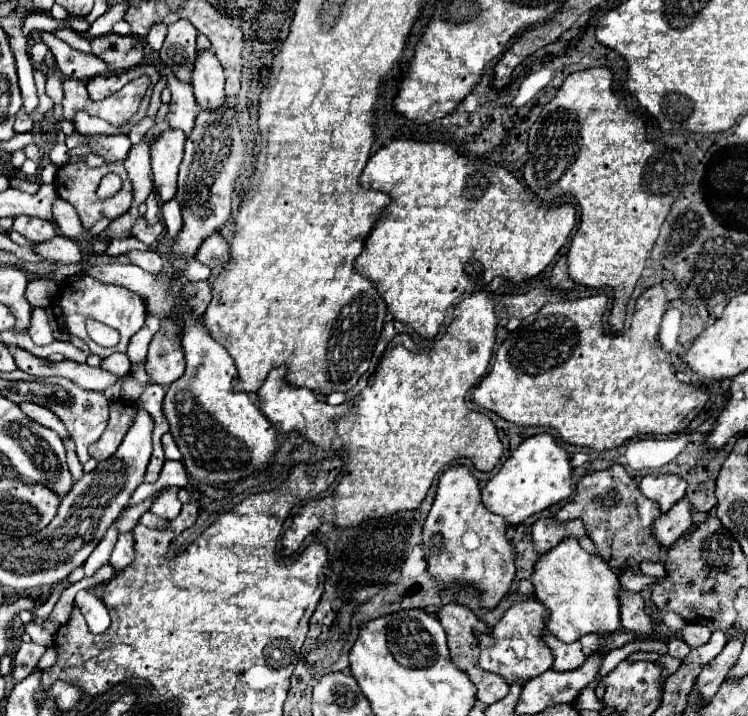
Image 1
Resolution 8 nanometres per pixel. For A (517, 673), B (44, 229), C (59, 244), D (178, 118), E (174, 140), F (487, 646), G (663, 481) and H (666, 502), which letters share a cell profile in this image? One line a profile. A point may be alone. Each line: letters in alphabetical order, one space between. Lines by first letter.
A F
B
C
D
E
G H

